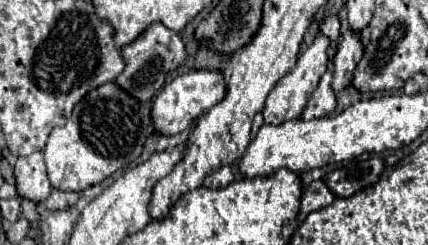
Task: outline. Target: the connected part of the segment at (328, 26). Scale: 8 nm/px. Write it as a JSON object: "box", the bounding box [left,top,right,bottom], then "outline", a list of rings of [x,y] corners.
{"box":[321,16,339,58],"outline":[[[327,16],[323,22],[321,22],[321,34],[329,36],[331,40],[331,46],[329,46],[329,58],[333,58],[335,50],[337,50],[337,40],[339,40],[339,18],[337,16]]]}

